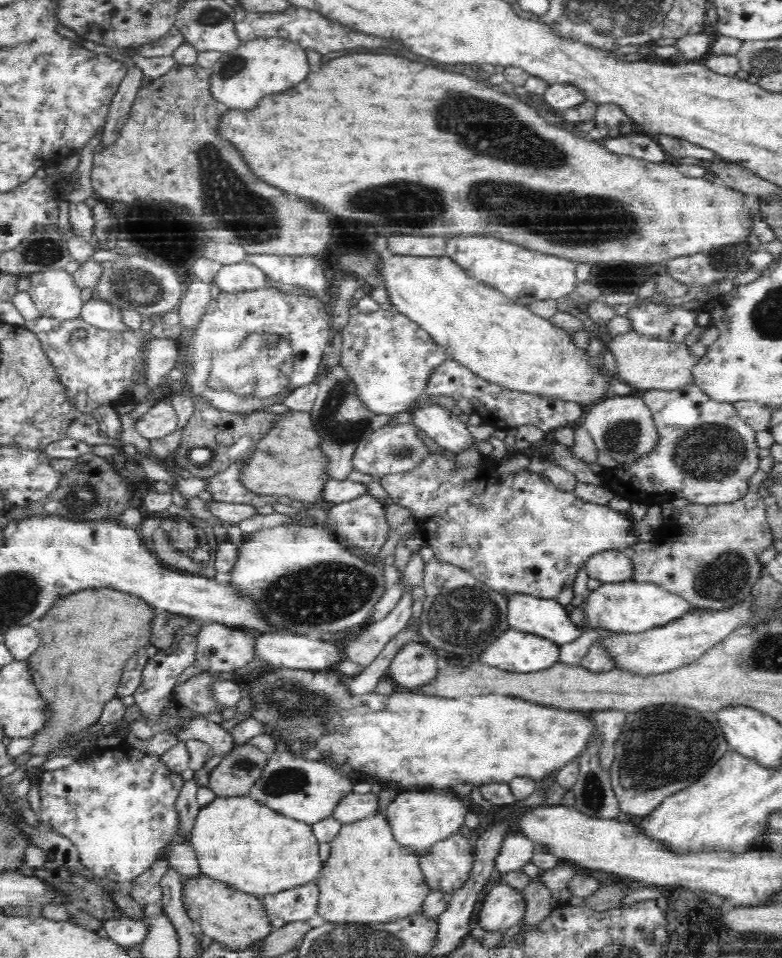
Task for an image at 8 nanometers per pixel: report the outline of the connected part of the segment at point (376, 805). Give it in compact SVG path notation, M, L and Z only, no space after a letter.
M371 791L365 794L352 792L342 800L333 816L343 824L351 824L380 815L380 812L382 812L382 804L380 804L378 794L374 794Z

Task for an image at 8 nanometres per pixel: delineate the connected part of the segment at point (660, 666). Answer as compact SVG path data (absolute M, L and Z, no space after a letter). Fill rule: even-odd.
M742 602L730 610L697 611L686 618L670 622L666 626L652 628L648 631L637 633L600 633L593 644L599 646L599 650L609 658L611 670L618 670L626 675L636 677L654 677L666 675L686 664L696 662L709 648L720 642L734 627L742 621L749 619L747 604Z

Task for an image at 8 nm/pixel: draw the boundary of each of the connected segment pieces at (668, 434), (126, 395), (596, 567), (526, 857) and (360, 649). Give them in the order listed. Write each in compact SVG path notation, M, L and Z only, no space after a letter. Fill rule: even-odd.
M688 384L678 390L646 390L638 393L653 412L654 421L660 431L660 446L640 462L632 466L621 466L607 469L600 473L604 477L605 487L615 494L640 501L646 505L661 504L673 498L684 497L692 503L723 503L743 497L750 490L751 481L758 478L758 461L761 459L760 448L756 444L754 430L738 414L733 403L722 403L712 400L696 384Z
M40 317L36 320L26 320L25 326L28 327L34 333L38 333L39 338L45 352L49 354L52 363L58 368L58 373L62 377L62 383L68 385L68 393L70 395L76 395L78 399L78 412L89 412L89 410L96 404L102 401L108 401L112 403L114 407L126 400L130 400L130 390L134 385L134 376L136 376L136 370L140 368L140 341L142 331L144 332L144 338L152 339L152 336L148 334L147 328L145 329L129 329L126 332L108 332L101 328L88 324L82 317L74 320L56 320L54 318ZM78 328L84 328L88 332L88 336L81 340L74 340L71 337L71 331Z
M625 551L598 552L585 562L585 566L589 578L596 578L601 584L620 584L637 580L638 566Z
M512 832L502 843L498 856L495 856L493 870L504 876L522 870L532 861L535 842L526 833Z
M404 569L400 571L396 584L402 588L402 596L399 596L394 610L384 620L368 625L346 644L344 653L349 660L368 666L384 645L410 620L410 616L414 616L414 590L408 586Z

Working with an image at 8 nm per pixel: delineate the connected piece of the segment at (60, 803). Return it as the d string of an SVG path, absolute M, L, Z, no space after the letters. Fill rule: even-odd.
M108 750L108 754L102 754L102 756L100 756L100 754L94 756L89 752L85 757L79 758L76 762L67 767L43 771L39 786L41 806L37 815L46 828L50 828L50 830L64 835L68 840L74 843L74 846L80 853L80 861L95 875L102 878L106 877L106 880L109 880L112 884L116 884L116 882L123 883L126 881L133 881L137 876L140 876L159 860L160 850L162 850L162 847L167 844L175 833L176 827L178 826L178 815L176 815L176 808L174 808L174 801L176 800L176 795L180 787L184 783L181 776L172 772L158 756L148 755L147 753L135 750L132 760L128 760L128 758L122 756L122 758L120 758L120 764L118 764L118 760L112 756L112 750Z

